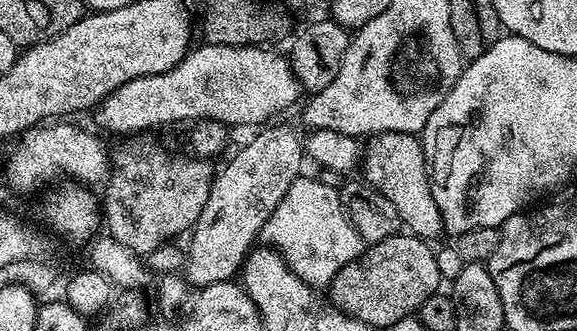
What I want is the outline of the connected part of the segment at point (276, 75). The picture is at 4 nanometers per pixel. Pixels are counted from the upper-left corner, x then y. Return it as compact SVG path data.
M202 43L202 46L193 48L187 53L185 59L180 62L176 67L172 67L163 73L156 75L148 75L147 77L137 77L128 83L124 83L124 87L120 87L116 91L112 91L105 99L102 100L101 105L97 106L96 114L98 113L98 121L110 133L122 133L118 135L138 135L143 131L150 131L153 125L170 125L173 121L194 121L194 123L201 123L205 120L217 121L219 124L233 127L233 125L258 125L254 127L262 127L267 124L266 121L273 115L277 109L290 109L298 101L298 93L300 94L300 86L296 75L290 69L290 62L285 56L282 57L278 53L273 53L272 50L266 49L270 47L259 47L257 45L210 45Z

